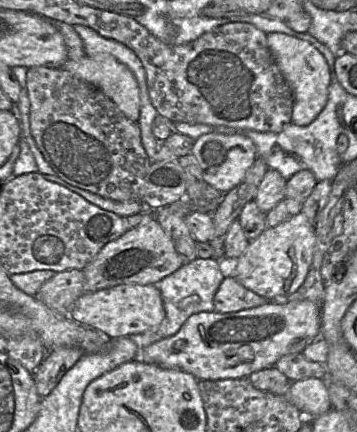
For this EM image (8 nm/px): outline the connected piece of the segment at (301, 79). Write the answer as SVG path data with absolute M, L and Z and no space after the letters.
M280 32L267 33L266 39L271 54L293 93L291 121L299 126L309 125L324 109L328 100L331 79L328 64L323 55L307 41Z

